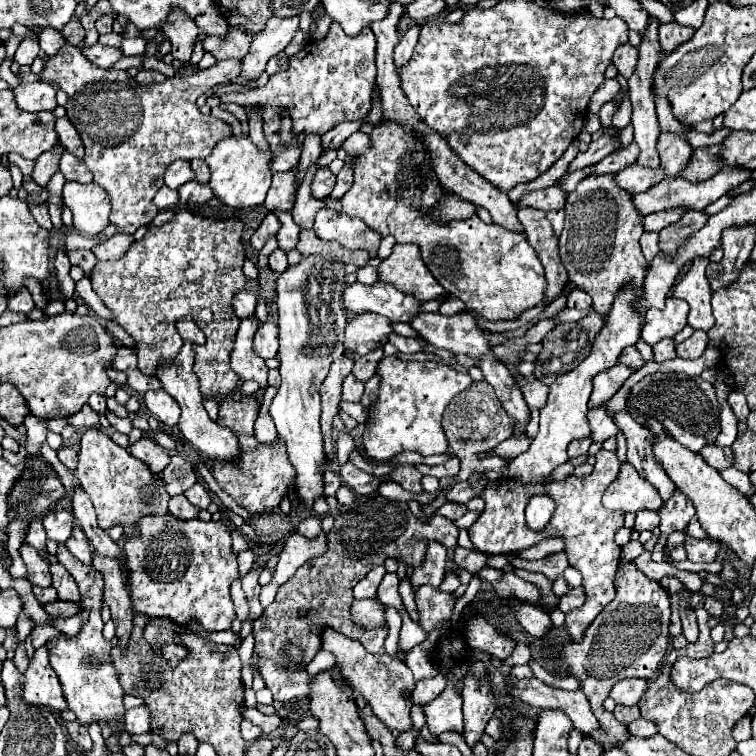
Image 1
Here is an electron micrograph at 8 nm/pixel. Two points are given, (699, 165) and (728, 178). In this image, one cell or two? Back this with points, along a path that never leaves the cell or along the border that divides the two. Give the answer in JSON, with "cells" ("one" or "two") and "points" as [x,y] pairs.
{"cells":"two","points":[[679,176],[682,179],[686,179],[686,181],[699,183],[713,177],[722,167]]}

